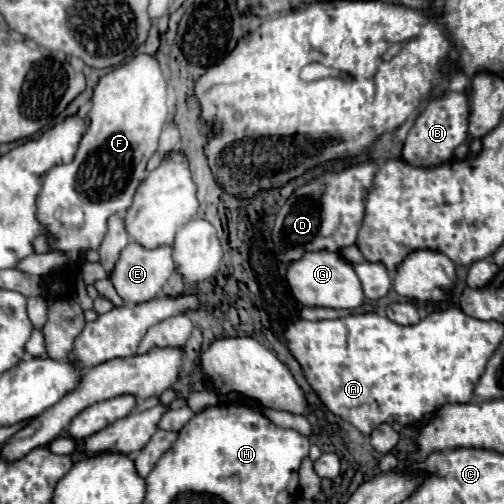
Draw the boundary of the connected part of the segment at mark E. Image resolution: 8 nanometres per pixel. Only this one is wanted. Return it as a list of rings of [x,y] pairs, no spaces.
[[[130,242],[124,248],[124,252],[120,252],[120,260],[116,262],[116,266],[110,274],[110,280],[112,280],[118,296],[126,304],[142,304],[142,302],[148,302],[160,294],[162,286],[166,284],[166,280],[170,278],[172,272],[174,272],[174,260],[172,260],[170,246],[160,246],[160,248],[148,250],[136,242]]]

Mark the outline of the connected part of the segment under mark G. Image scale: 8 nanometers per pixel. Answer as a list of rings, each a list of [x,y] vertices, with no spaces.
[[[308,252],[300,260],[288,266],[286,280],[294,298],[304,306],[324,306],[324,308],[358,308],[364,304],[364,292],[354,266],[344,260],[340,252]]]

